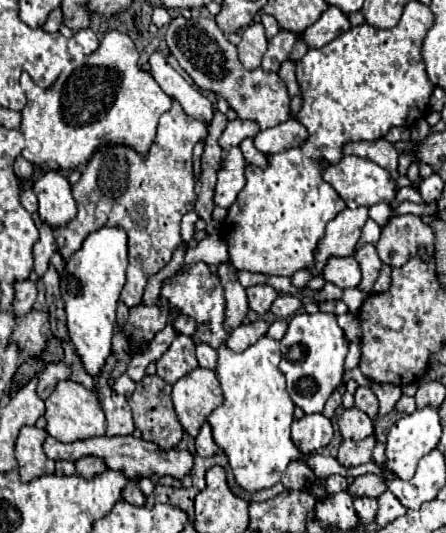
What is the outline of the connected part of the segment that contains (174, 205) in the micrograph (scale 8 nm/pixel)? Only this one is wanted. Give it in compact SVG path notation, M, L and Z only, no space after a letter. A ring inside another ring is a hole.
M172 98L172 106L160 118L158 134L156 134L154 144L150 146L146 156L140 156L134 148L124 146L124 144L104 144L104 146L100 146L92 154L88 164L84 166L82 178L72 186L72 196L78 204L78 214L68 224L64 224L56 230L56 242L58 242L58 250L60 250L62 258L68 260L80 248L80 242L92 230L96 230L96 226L104 226L104 222L120 222L120 226L124 226L124 230L128 234L128 256L130 256L130 266L128 266L128 272L126 272L126 284L124 284L124 290L120 294L120 300L126 306L140 304L148 278L170 262L174 248L182 242L180 220L186 212L194 210L194 202L196 202L194 172L192 172L192 150L198 142L206 142L206 138L208 138L208 126L200 120L190 118L182 110L180 102L176 98ZM92 190L100 194L100 202L94 206L94 210L88 210L84 200L86 200L86 194L92 192Z

